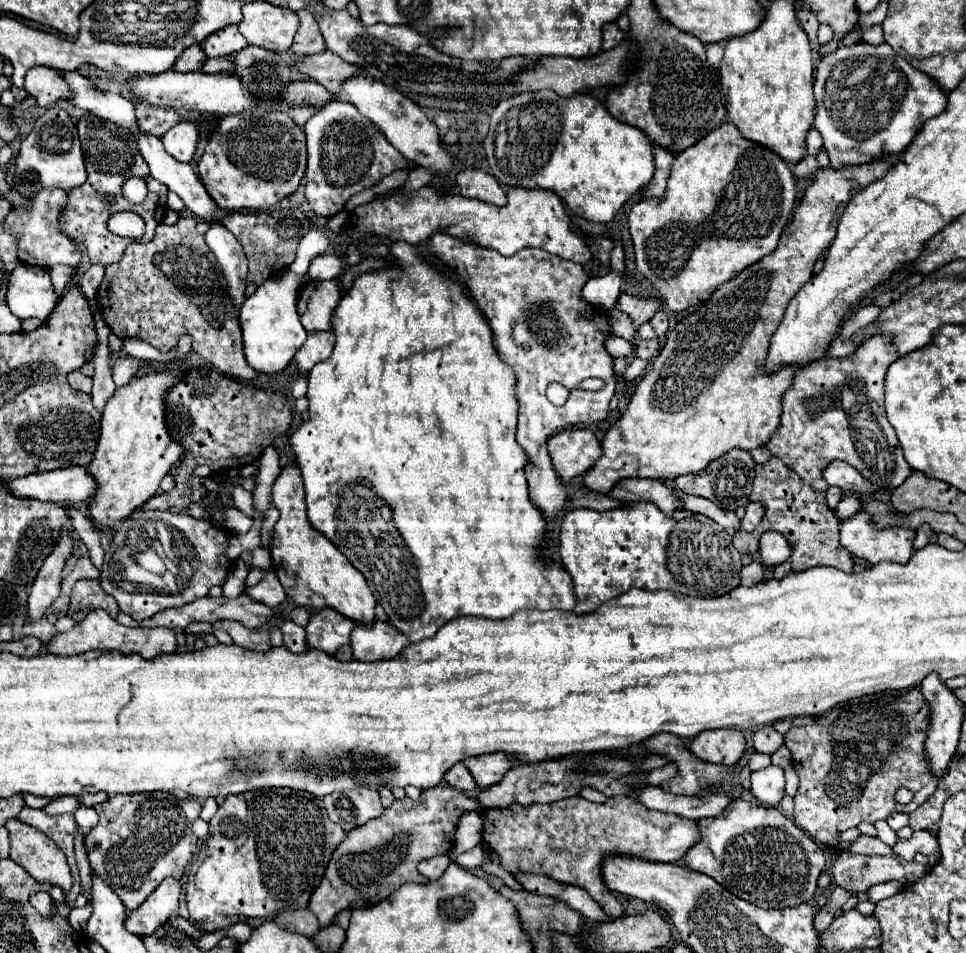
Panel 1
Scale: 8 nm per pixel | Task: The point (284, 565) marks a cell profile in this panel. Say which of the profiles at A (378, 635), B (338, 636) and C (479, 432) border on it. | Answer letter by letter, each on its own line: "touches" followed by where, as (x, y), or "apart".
A: touches (365, 624)
B: touches (336, 612)
C: touches (328, 538)

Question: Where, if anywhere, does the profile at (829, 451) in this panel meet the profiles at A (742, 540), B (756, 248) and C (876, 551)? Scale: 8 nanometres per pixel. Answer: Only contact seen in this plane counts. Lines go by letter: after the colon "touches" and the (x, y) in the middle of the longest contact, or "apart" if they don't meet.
A: touches (797, 474)
B: apart
C: apart

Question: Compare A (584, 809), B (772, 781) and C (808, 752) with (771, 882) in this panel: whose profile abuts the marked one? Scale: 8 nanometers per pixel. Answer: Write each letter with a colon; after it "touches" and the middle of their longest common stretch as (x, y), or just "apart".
A: touches (697, 842)
B: touches (764, 804)
C: touches (806, 833)

